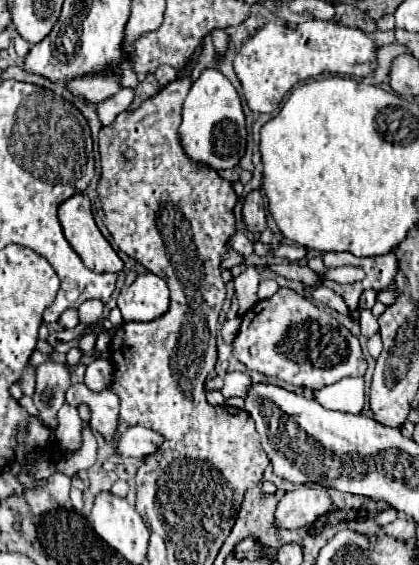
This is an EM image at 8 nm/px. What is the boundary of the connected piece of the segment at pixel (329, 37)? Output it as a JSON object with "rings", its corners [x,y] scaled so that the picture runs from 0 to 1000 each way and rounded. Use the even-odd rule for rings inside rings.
{"rings":[[[733,37],[709,48],[637,41],[594,65],[561,101],[561,129],[575,143],[585,179],[609,200],[652,200],[680,165],[714,143],[795,129],[828,136],[876,136],[895,126],[895,76],[862,55],[800,37]]]}

